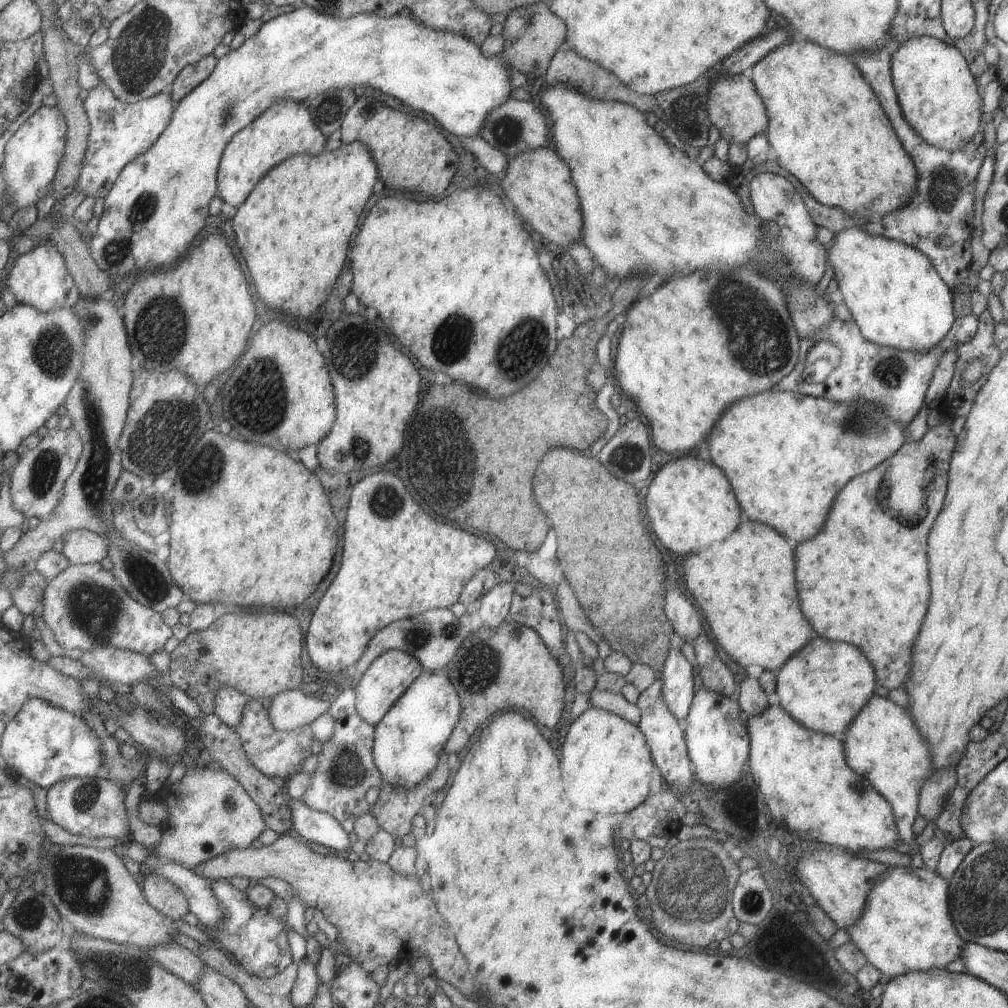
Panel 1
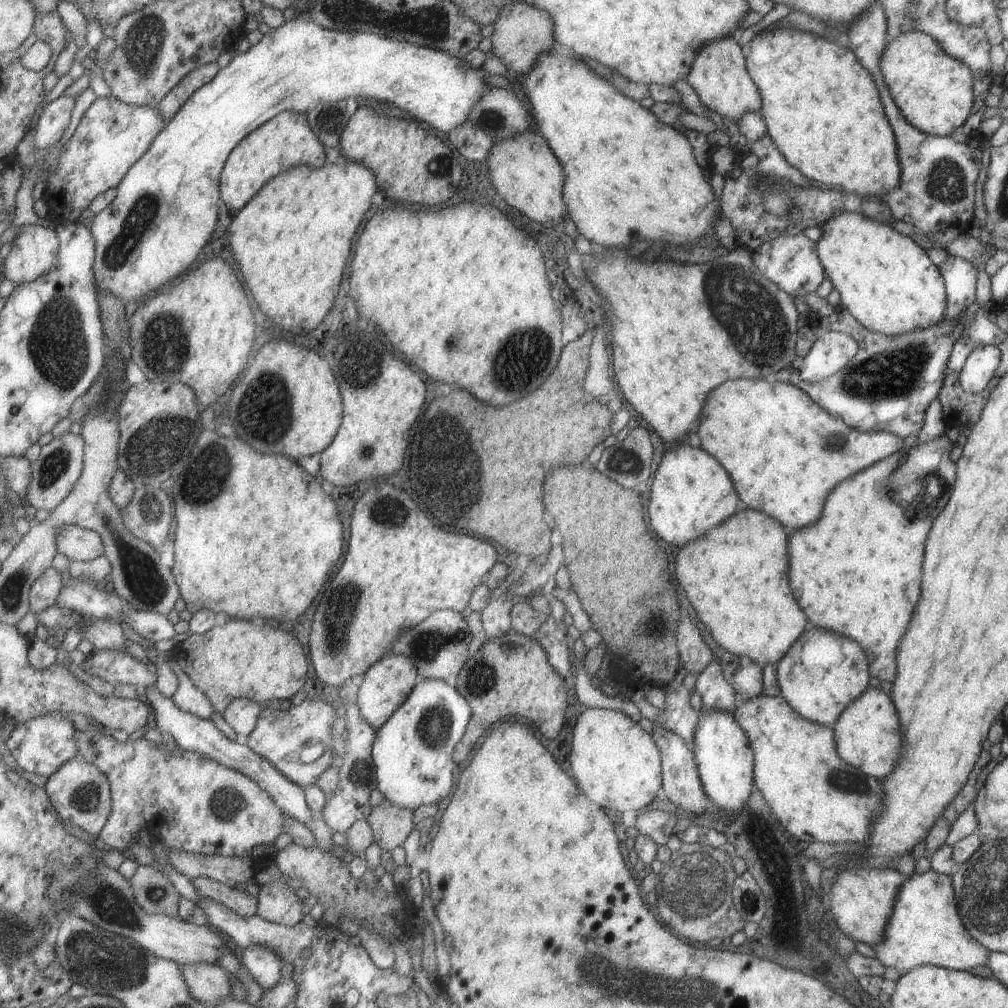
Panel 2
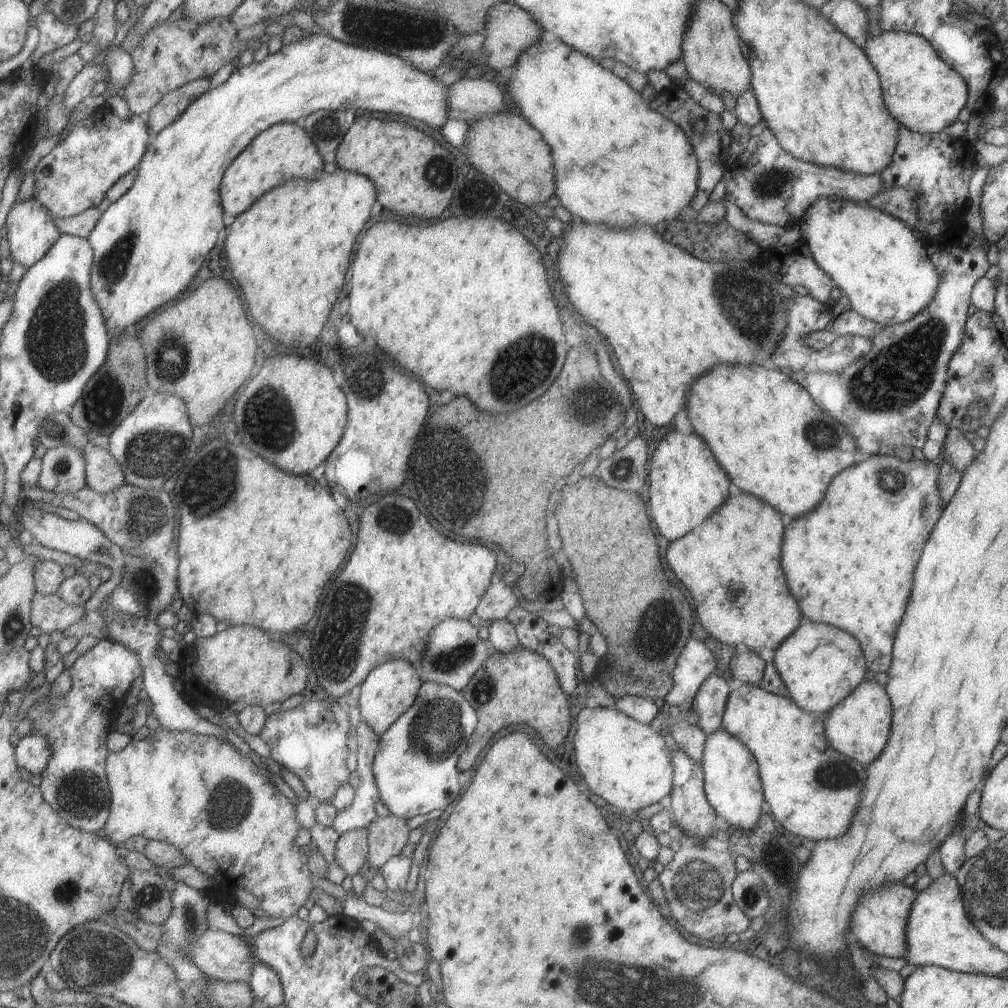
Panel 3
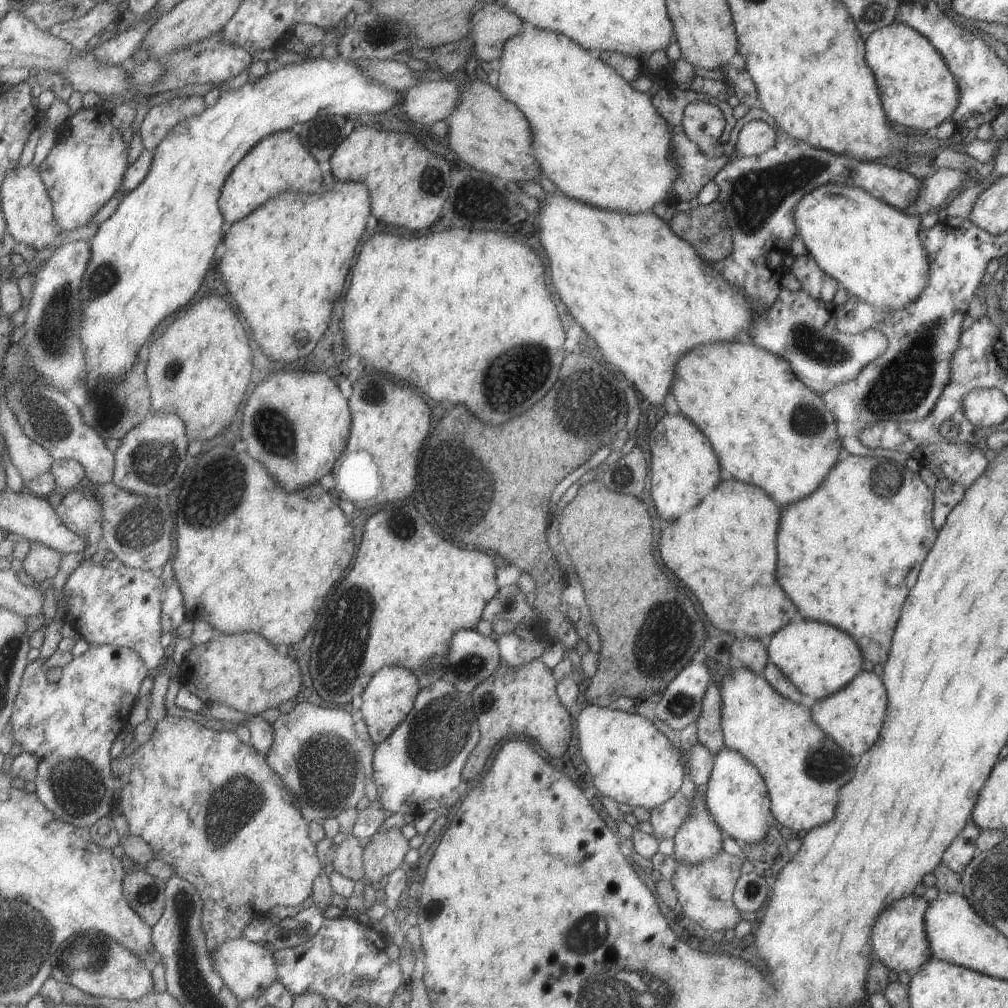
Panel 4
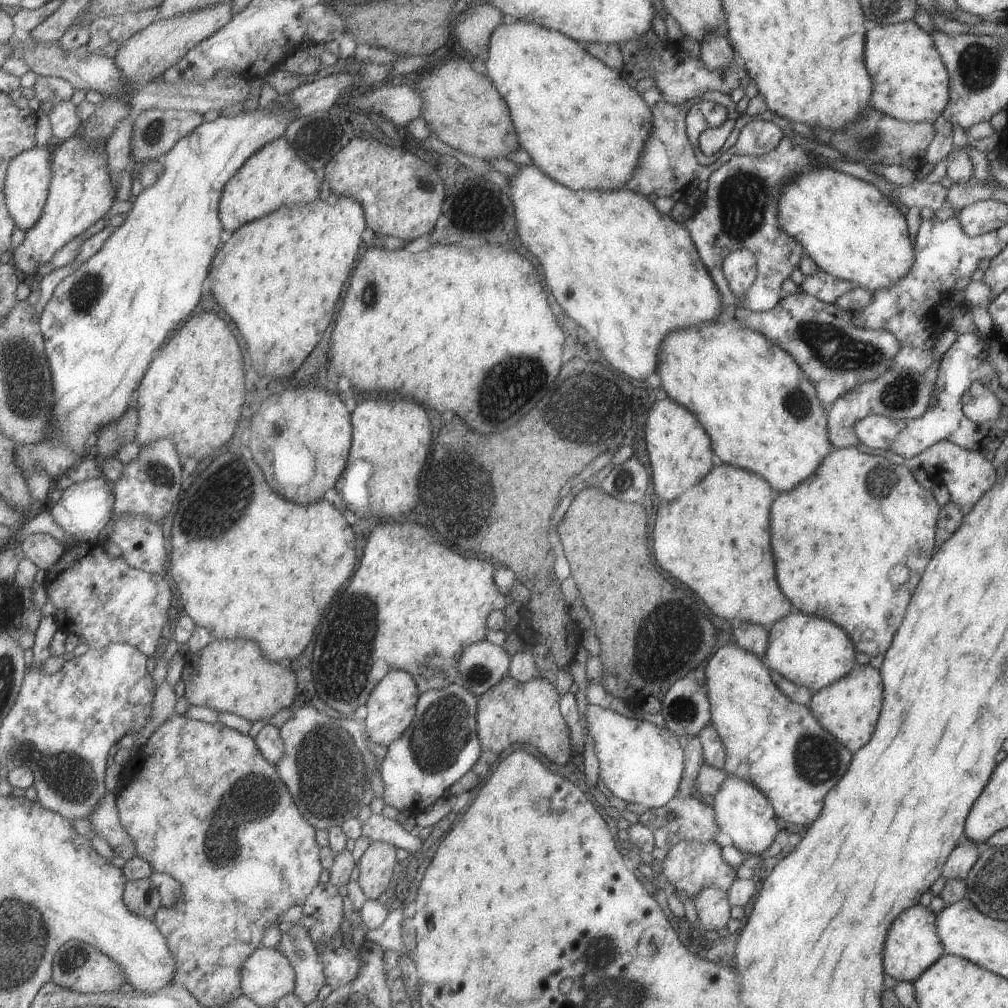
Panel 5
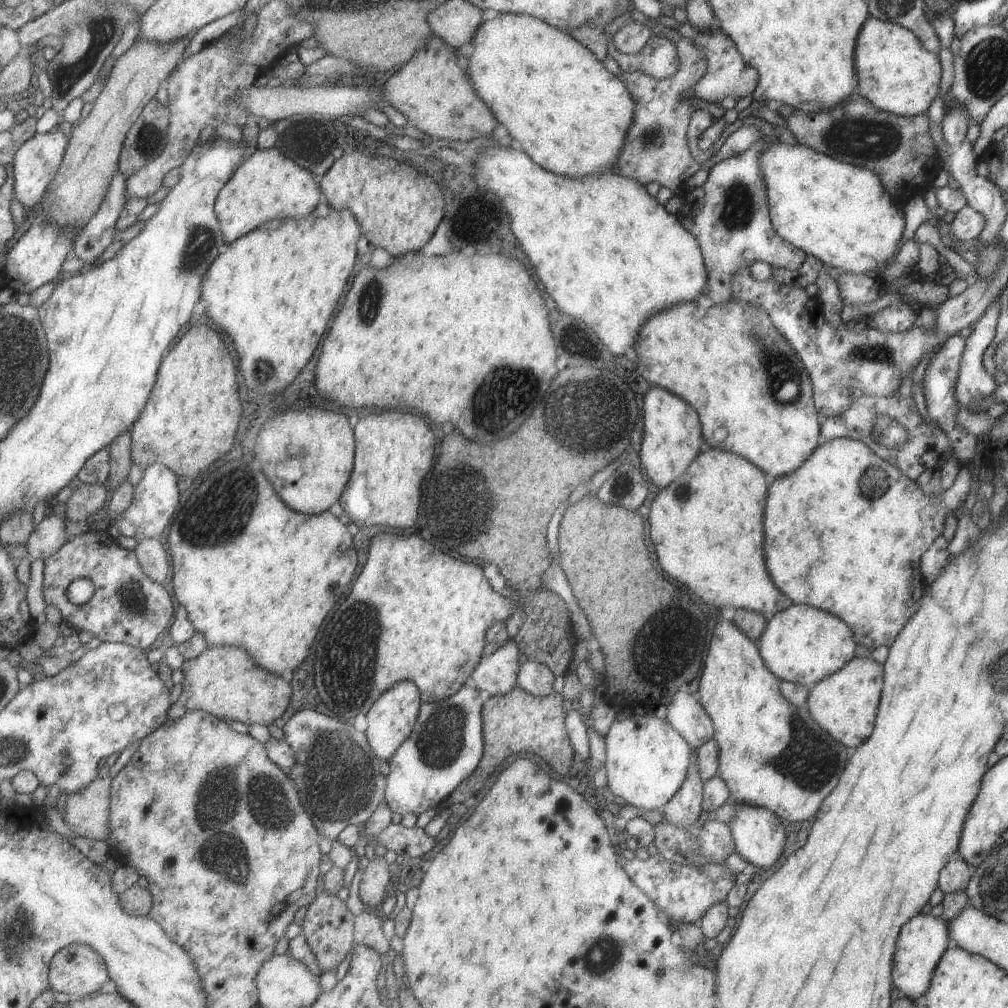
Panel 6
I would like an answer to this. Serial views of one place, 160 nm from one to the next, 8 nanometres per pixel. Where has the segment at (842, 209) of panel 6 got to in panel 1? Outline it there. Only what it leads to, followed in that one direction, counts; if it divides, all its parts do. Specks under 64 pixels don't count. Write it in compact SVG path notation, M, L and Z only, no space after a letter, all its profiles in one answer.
M850 226L833 235L826 248L826 259L833 268L833 278L838 283L844 305L863 338L881 346L924 351L954 329L957 319L952 307L951 290L941 280L928 256L917 247L891 240L885 235L875 236L860 226Z

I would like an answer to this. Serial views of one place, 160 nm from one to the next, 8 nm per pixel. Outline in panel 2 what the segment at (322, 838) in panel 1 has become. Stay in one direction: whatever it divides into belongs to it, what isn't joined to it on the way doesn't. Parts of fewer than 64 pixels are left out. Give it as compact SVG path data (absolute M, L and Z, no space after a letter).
M157 683L149 685L146 692L156 714L157 729L161 732L170 733L177 746L213 757L213 760L218 763L247 773L265 790L268 790L277 801L277 804L293 819L306 824L311 818L315 819L317 817L307 804L304 787L290 781L268 758L255 752L242 738L231 740L229 736L225 736L221 730L218 730L210 719L200 718L195 714L191 714L191 712L181 710L172 697L161 692Z

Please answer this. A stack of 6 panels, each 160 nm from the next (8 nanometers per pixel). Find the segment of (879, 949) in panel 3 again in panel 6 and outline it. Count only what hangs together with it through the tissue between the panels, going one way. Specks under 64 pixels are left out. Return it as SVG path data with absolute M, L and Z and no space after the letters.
M917 914L911 920L907 920L901 926L895 940L895 953L893 964L891 964L892 985L909 1001L921 1001L937 962L943 956L943 952L949 948L949 942L946 922L939 917L934 918L931 914Z

